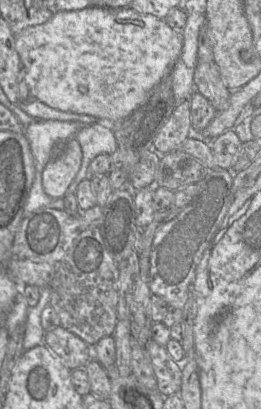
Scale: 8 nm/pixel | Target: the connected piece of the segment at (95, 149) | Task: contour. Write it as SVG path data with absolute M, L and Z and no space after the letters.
M98 120L94 124L81 128L75 138L82 149L82 164L66 194L75 193L79 183L89 178L88 167L97 155L111 155L118 149L112 123L108 120Z

